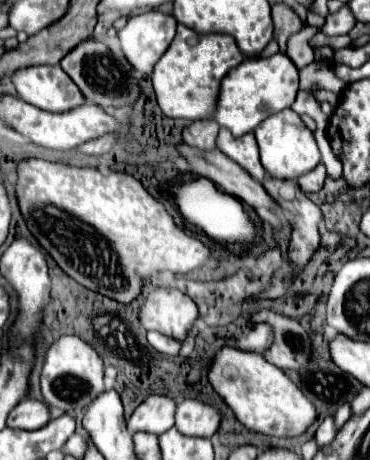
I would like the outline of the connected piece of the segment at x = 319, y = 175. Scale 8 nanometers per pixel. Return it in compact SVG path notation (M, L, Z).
M319 164L319 166L317 166L315 170L311 170L309 174L303 174L303 176L297 180L297 184L301 186L303 192L319 192L319 190L323 188L323 184L325 184L325 178L327 178L325 166Z

